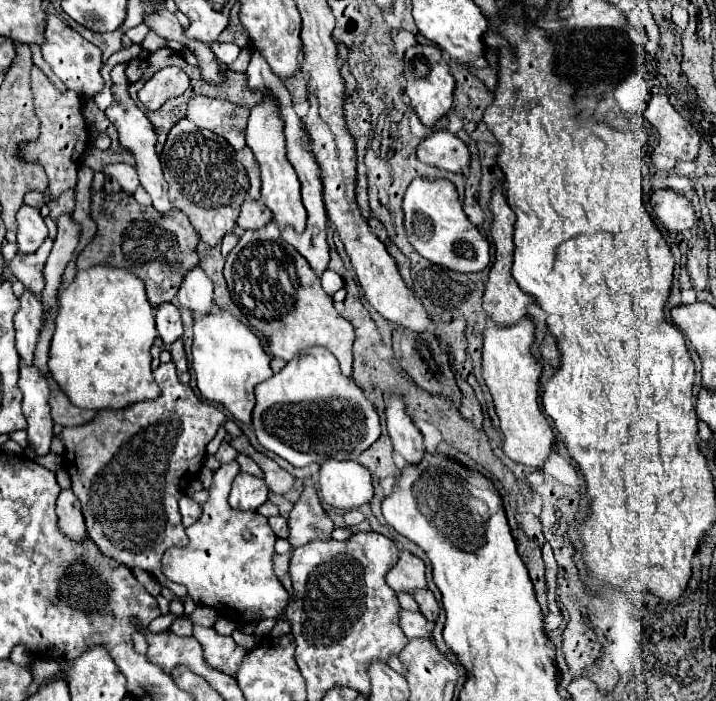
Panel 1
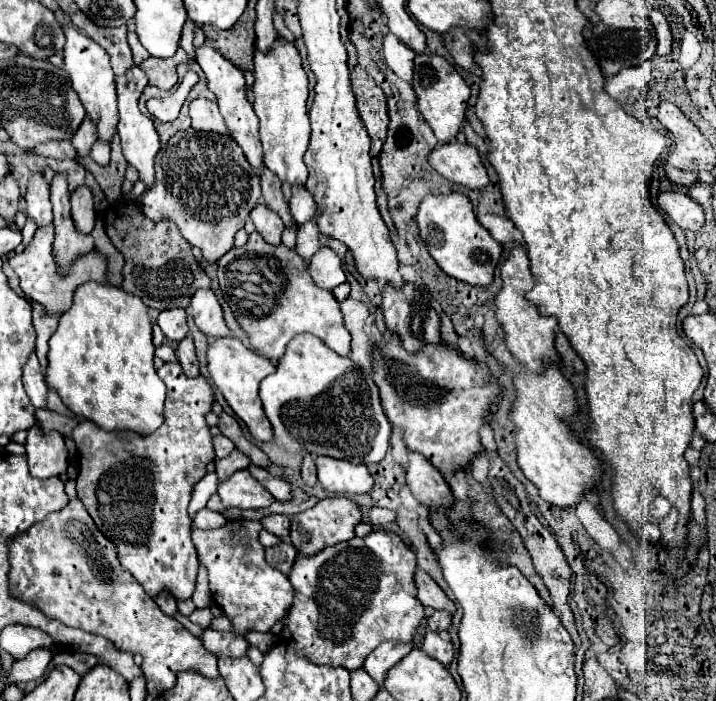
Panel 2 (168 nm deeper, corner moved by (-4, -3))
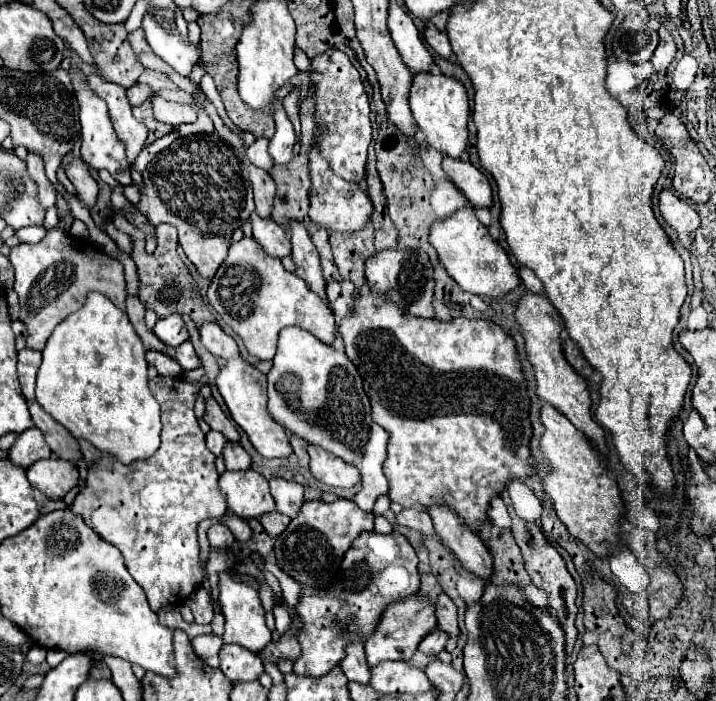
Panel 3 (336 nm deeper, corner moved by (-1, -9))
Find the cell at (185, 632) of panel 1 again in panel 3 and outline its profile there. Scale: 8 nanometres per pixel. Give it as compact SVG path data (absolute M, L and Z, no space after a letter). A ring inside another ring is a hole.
M224 644L220 650L220 670L232 680L232 682L246 682L246 680L258 680L260 674L264 674L262 660L236 644Z

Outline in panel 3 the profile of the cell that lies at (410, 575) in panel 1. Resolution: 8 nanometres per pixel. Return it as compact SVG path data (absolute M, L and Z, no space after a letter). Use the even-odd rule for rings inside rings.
M440 594L436 600L436 618L438 618L438 628L442 628L452 640L458 640L460 628L456 618L456 606L446 594Z

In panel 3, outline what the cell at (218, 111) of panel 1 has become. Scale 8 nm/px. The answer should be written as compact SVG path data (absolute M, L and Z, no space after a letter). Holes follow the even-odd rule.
M158 94L150 96L152 102L152 112L154 118L162 124L170 124L170 126L180 126L184 122L196 122L196 112L190 106L182 106L176 102L168 102L164 98L160 98Z

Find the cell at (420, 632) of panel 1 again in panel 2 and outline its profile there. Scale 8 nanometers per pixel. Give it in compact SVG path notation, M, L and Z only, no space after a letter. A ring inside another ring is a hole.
M427 630L423 650L425 650L431 658L435 658L437 662L441 662L441 664L445 664L445 666L449 666L449 662L453 660L453 644L447 642L447 640L443 640L441 634L437 634L437 632L433 632L433 630Z

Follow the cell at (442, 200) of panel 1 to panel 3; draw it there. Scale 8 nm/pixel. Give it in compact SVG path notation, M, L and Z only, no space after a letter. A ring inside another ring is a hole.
M464 208L452 214L446 220L438 220L430 232L430 244L436 248L440 262L448 270L448 274L458 282L458 286L466 292L502 298L512 292L520 284L518 270L510 262L506 250L494 242L488 228L476 218L474 208Z

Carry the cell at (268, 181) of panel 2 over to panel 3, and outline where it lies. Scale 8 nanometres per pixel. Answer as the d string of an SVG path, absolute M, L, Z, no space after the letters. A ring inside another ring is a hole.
M292 222L288 226L290 240L292 240L292 258L298 264L296 274L310 286L312 292L322 296L326 302L326 282L322 276L322 266L320 266L320 256L316 252L316 246L312 244L306 228L298 222Z

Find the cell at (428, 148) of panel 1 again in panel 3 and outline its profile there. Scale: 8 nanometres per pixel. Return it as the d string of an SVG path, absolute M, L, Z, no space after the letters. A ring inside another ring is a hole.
M444 156L442 170L458 186L458 190L472 202L474 208L492 206L492 188L488 184L488 178L478 168L474 168L470 162Z

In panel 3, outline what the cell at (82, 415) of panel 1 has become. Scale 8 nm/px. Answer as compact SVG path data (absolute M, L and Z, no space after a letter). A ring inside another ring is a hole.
M30 428L22 436L18 436L14 446L8 450L8 460L12 460L12 464L16 466L30 468L36 460L50 458L50 454L52 452L44 442L42 432L38 428Z

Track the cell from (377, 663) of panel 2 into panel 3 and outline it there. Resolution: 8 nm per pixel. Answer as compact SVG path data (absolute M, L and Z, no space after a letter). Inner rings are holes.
M418 592L412 594L410 598L392 602L378 620L378 626L374 630L374 634L370 634L370 638L364 644L364 652L366 652L366 660L370 666L376 666L382 660L394 660L394 658L412 658L418 644L422 642L422 638L426 638L426 634L430 634L430 630L436 628L436 614L434 614L434 604L428 602L428 598Z

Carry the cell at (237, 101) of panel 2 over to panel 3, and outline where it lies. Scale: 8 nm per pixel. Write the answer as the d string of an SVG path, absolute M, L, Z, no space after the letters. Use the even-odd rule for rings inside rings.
M250 162L244 168L250 174L250 182L252 182L252 190L254 190L254 202L256 202L256 214L262 218L270 218L272 202L274 202L274 194L276 194L274 180L270 178L270 174L266 170L260 170Z

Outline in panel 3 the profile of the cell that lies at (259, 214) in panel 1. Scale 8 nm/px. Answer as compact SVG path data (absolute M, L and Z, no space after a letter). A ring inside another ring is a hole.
M252 214L252 232L254 240L260 242L264 252L274 258L290 256L290 238L282 226L278 226L272 218L260 218Z

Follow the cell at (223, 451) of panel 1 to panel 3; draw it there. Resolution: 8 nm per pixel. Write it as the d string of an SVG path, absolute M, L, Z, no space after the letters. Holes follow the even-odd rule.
M210 430L210 432L206 434L206 446L212 450L212 454L220 456L220 454L222 454L222 448L224 448L224 444L226 444L226 438L224 438L220 432L214 432L214 430Z

